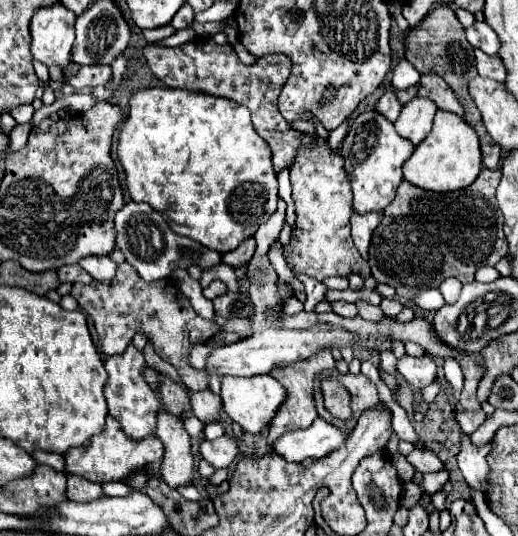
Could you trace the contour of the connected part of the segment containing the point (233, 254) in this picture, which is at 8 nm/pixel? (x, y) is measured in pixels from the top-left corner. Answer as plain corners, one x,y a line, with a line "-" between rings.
249,237
249,239
245,239
237,249
225,253
225,255
223,255
223,263
231,265
233,269
237,269
237,267
249,263
251,257
253,257
253,253
255,253
255,239

